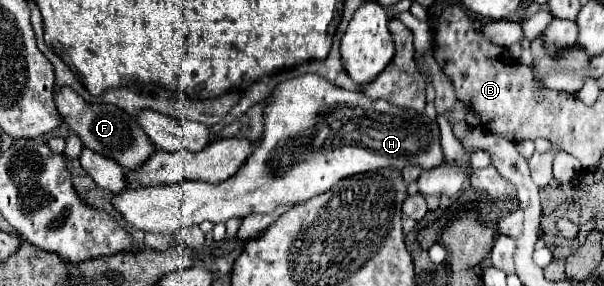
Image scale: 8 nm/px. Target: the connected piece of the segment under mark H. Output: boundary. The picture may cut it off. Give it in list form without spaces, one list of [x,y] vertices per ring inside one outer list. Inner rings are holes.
[[[301,75],[287,79],[273,89],[271,101],[263,113],[263,137],[247,163],[223,183],[205,181],[181,181],[177,185],[157,185],[157,187],[129,187],[113,195],[113,207],[123,215],[123,219],[151,233],[177,235],[181,229],[199,225],[203,221],[225,223],[231,217],[245,217],[251,213],[273,213],[285,205],[305,203],[325,191],[329,191],[337,181],[383,167],[403,169],[409,163],[417,163],[425,169],[433,169],[443,161],[443,149],[439,143],[439,125],[429,121],[425,115],[415,111],[393,107],[391,103],[377,99],[371,101],[361,91],[347,91],[319,75]]]

